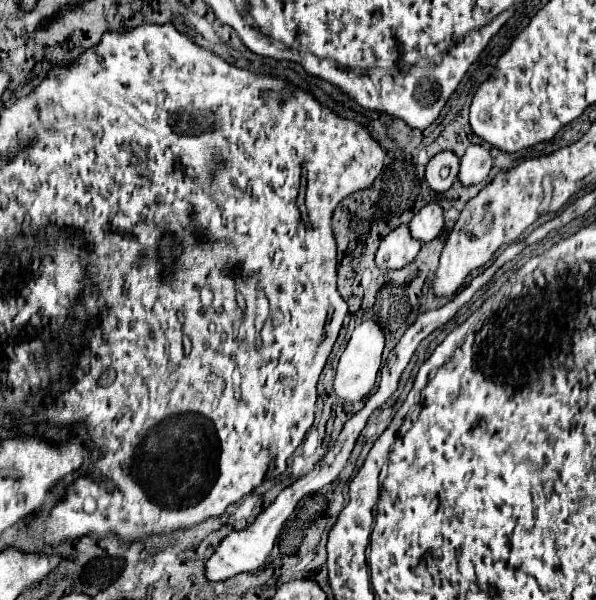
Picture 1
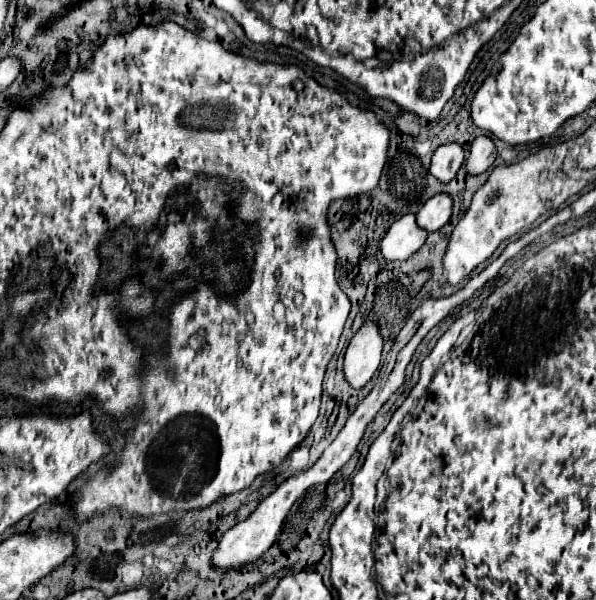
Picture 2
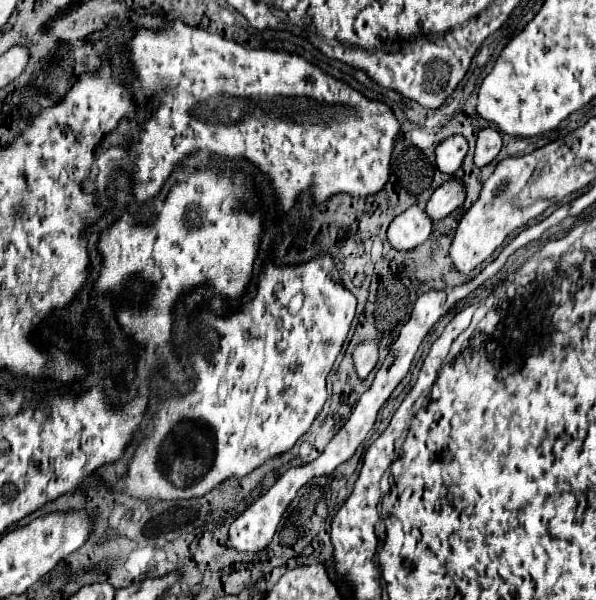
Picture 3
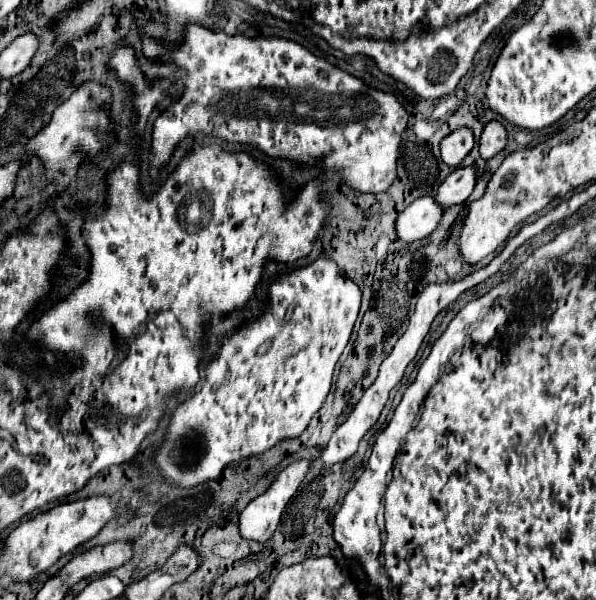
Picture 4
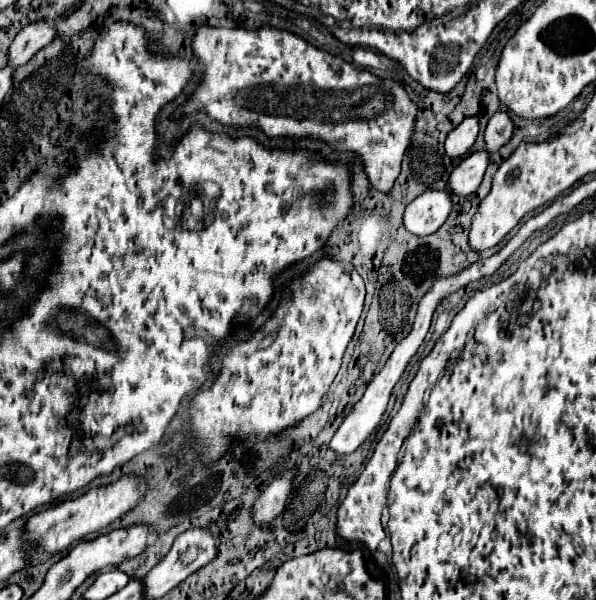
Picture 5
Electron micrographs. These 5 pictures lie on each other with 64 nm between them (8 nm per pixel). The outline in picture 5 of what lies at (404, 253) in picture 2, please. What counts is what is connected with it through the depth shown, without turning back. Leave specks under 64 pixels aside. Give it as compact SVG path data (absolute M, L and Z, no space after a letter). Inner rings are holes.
M430 190L412 200L404 212L404 228L414 236L434 234L452 208L452 198L444 190Z

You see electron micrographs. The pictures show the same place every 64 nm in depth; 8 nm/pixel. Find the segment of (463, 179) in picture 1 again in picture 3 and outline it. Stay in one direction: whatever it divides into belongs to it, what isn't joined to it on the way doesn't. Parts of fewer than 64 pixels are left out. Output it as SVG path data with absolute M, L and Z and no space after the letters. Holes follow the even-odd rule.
M490 128L480 130L474 148L474 166L484 168L486 164L490 164L498 156L500 148L502 148L502 136L496 130Z

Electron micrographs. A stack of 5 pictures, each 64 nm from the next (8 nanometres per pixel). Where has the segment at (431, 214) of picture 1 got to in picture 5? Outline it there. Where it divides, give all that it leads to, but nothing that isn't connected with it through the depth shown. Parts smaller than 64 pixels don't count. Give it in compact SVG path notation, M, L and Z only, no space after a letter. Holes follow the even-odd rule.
M480 150L476 154L470 154L468 158L464 158L450 174L448 178L448 186L446 192L454 194L454 196L470 196L476 192L476 188L482 182L482 176L488 168L488 152Z

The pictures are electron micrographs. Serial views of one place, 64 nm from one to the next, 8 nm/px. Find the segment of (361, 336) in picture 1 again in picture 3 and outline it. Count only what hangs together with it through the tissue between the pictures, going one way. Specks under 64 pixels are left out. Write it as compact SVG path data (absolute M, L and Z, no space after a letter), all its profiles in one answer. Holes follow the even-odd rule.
M362 340L362 342L358 342L354 346L354 352L352 352L352 364L354 364L356 376L360 380L366 380L366 376L378 364L378 342L376 340Z

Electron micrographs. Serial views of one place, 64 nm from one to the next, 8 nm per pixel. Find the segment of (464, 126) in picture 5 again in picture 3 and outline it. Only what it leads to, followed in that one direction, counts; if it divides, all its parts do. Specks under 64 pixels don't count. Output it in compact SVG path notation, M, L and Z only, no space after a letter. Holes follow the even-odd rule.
M450 136L436 146L436 170L452 176L468 152L468 142L462 136Z

